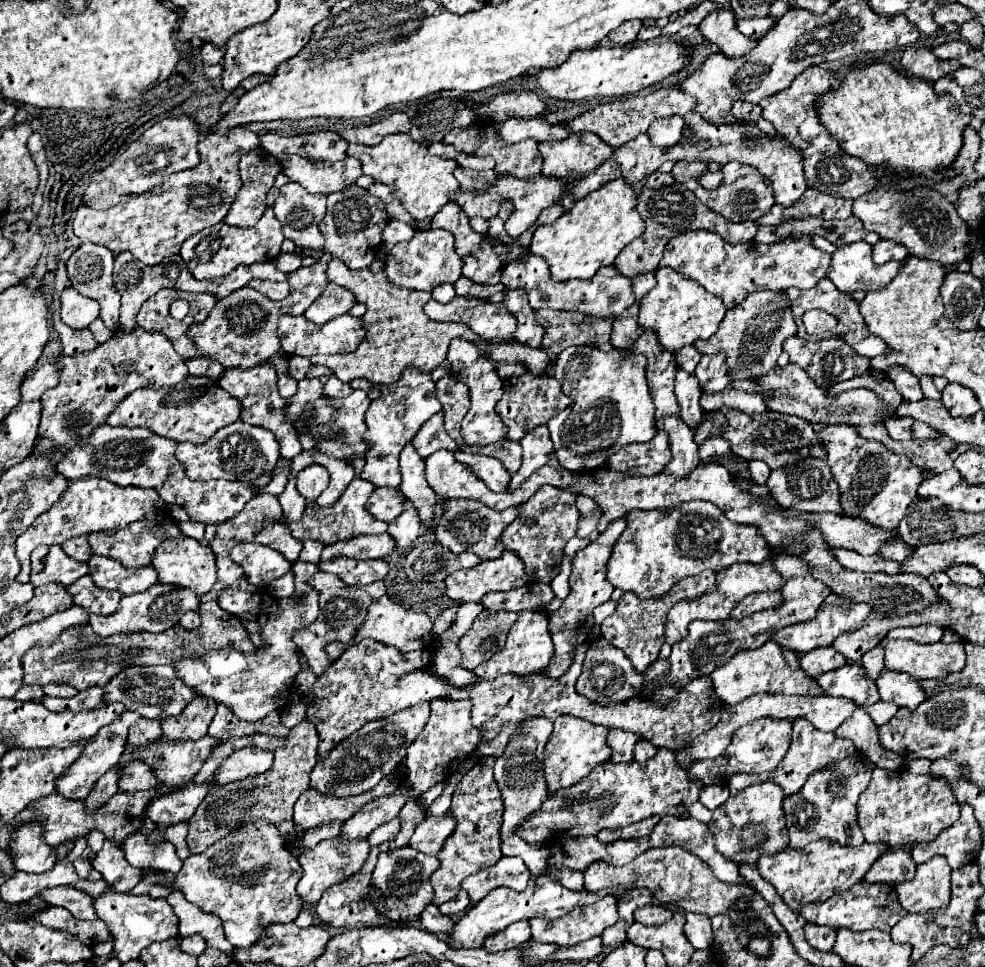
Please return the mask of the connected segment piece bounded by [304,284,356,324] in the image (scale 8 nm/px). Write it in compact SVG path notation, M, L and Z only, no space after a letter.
M328 284L324 292L316 298L316 302L304 312L304 316L314 324L326 324L332 318L346 314L352 308L352 304L356 304L352 292L338 284Z

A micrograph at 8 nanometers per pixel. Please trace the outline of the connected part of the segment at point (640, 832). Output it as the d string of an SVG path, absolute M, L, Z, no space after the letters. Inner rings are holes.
M652 816L648 820L642 820L638 824L632 824L632 826L624 828L624 830L602 830L602 832L598 832L598 838L600 838L600 842L602 842L602 838L604 838L604 842L618 840L618 838L624 838L624 840L644 838L652 832L652 828L658 824L658 820L660 820L660 816ZM608 832L610 832L610 836L608 836Z

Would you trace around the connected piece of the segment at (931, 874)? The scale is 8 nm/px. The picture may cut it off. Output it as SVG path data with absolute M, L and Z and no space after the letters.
M934 856L928 862L920 864L916 868L916 876L908 880L908 884L900 884L900 888L896 888L896 894L898 894L902 908L910 914L944 908L950 902L950 866L944 860L944 856Z

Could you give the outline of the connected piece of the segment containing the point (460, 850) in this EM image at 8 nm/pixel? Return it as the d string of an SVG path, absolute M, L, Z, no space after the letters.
M492 756L480 758L474 768L470 768L462 780L456 784L456 790L452 794L452 806L450 812L456 820L454 832L448 836L444 842L442 850L438 852L440 866L438 870L430 876L430 884L434 888L434 904L440 906L448 900L452 900L460 892L460 884L466 876L476 874L488 866L492 866L500 856L500 820L502 820L502 798L500 790L494 782L492 776L492 766L494 766Z

